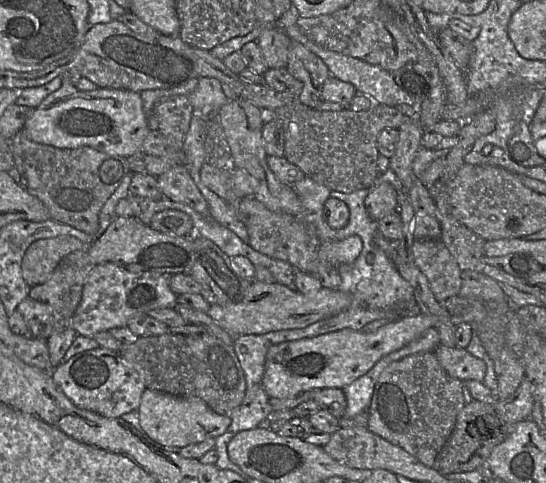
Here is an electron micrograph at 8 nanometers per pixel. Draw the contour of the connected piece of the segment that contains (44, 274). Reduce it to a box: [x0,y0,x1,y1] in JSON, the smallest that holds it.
[21,236,87,288]

